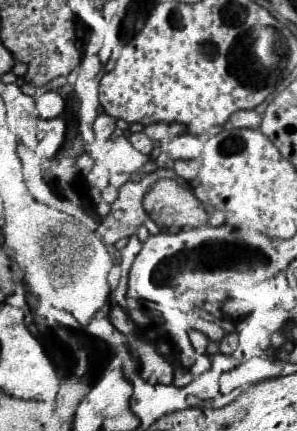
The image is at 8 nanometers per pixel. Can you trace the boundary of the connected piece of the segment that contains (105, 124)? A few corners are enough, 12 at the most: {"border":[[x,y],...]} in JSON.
{"border":[[100,114],[94,122],[98,140],[106,140],[116,128],[116,120]]}

